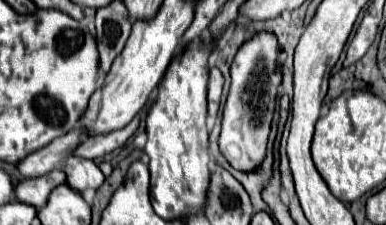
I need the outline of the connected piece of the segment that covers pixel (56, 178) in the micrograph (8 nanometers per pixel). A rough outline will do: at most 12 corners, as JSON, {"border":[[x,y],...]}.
{"border":[[60,169],[20,181],[16,197],[42,209],[54,187],[66,181]]}

